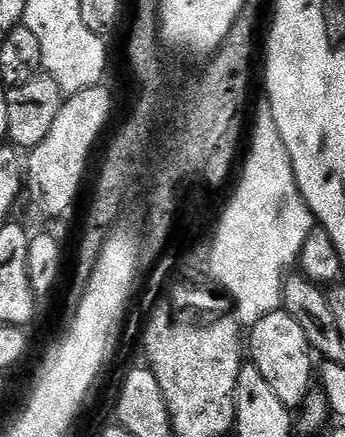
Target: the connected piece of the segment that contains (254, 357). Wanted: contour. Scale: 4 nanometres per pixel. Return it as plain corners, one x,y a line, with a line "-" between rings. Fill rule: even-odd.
284,309
267,313
247,331
247,355
263,373
263,381
271,385
275,397
288,409
300,408
311,386
309,381
315,377
314,356
299,321
291,317

